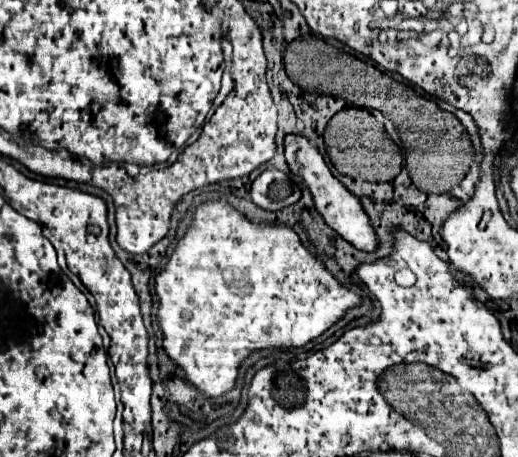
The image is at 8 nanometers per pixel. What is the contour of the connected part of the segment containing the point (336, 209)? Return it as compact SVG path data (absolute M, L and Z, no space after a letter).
M287 134L285 136L285 158L287 158L287 166L289 170L303 178L305 186L309 188L311 196L313 196L313 202L315 202L315 208L317 212L323 216L323 220L339 234L343 236L347 242L351 242L355 248L359 250L367 250L367 252L373 252L377 248L377 238L375 238L375 232L369 224L369 218L359 202L359 198L355 198L329 170L325 158L319 154L319 150L305 138L305 136L299 136L299 134Z

